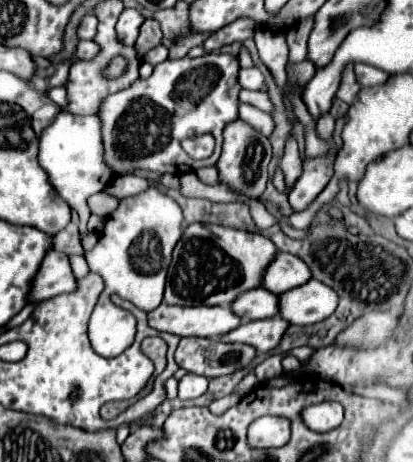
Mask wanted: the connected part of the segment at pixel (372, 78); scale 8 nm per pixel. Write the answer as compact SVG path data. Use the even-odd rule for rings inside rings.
M363 62L355 64L355 74L357 74L359 84L363 84L363 86L379 86L379 84L383 84L383 82L389 80L389 72L383 72L379 68L367 66Z

